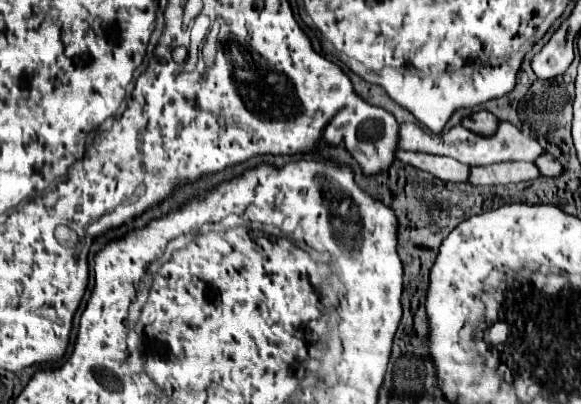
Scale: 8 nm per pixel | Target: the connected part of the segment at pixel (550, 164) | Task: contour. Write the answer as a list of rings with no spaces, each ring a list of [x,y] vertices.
[[[540,154],[536,160],[534,160],[534,164],[536,164],[536,168],[540,170],[540,174],[542,176],[558,176],[560,172],[562,172],[562,166],[556,162],[556,158],[554,156],[550,156],[550,154]]]

